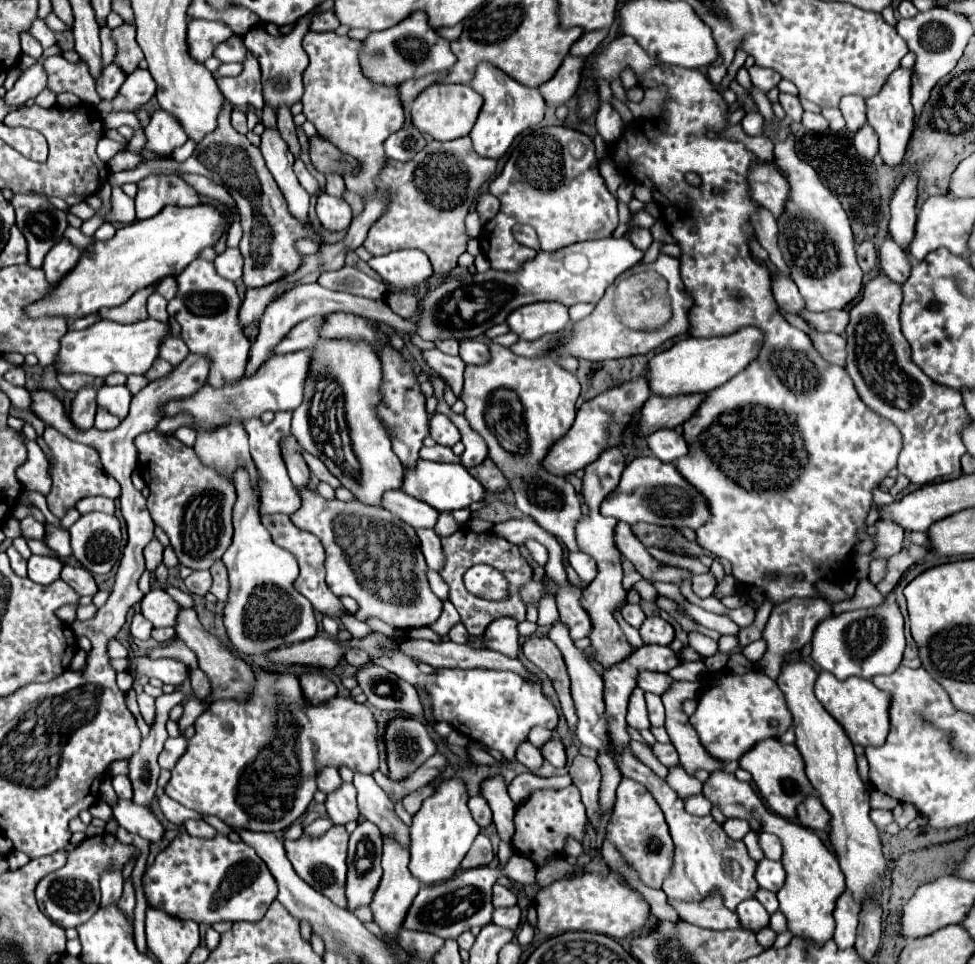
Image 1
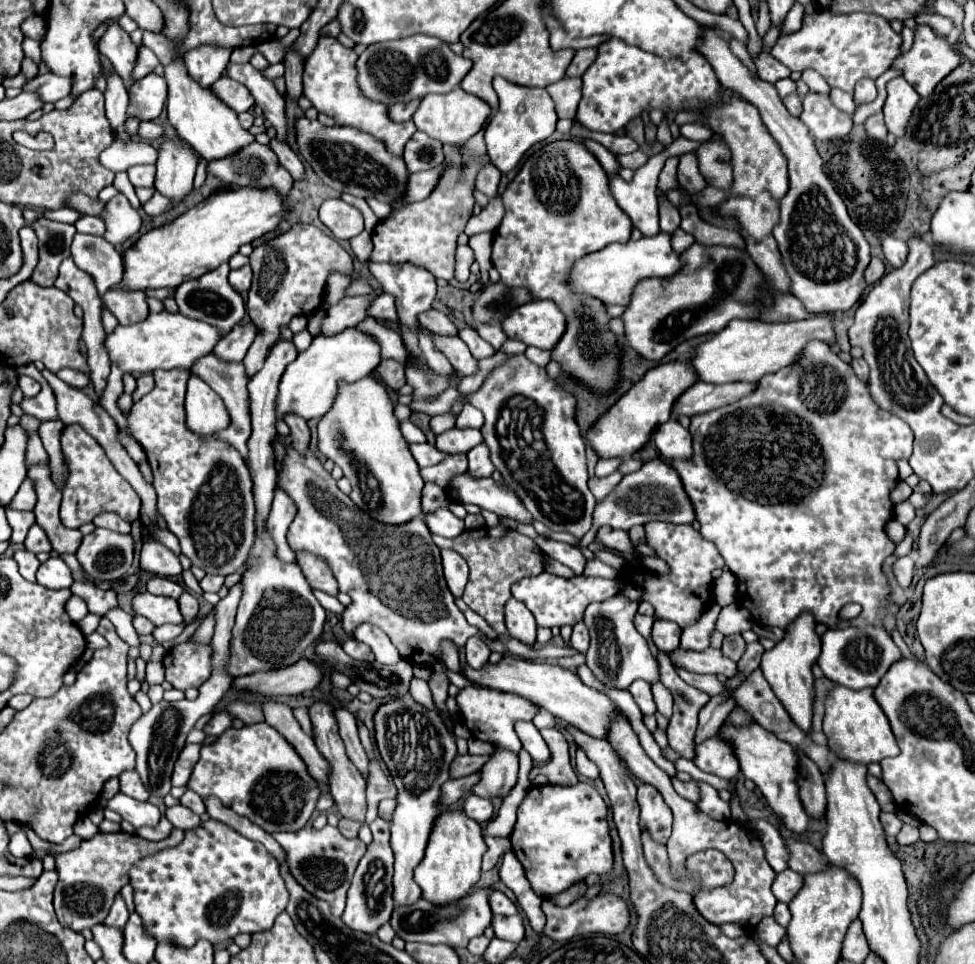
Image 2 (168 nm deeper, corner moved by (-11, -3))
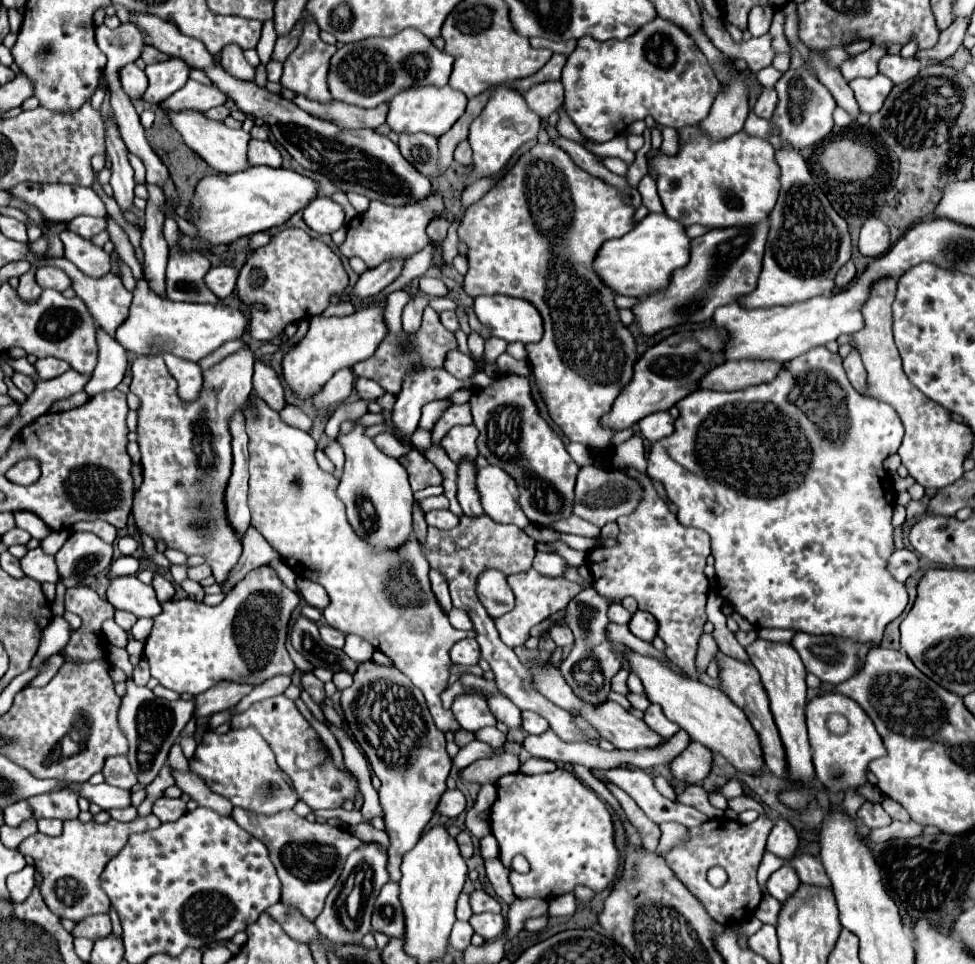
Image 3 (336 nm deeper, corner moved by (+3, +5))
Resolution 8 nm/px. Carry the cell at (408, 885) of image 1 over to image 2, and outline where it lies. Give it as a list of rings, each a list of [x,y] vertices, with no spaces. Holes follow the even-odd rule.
[[[410,695],[396,697],[382,705],[376,715],[376,745],[382,761],[386,763],[394,785],[398,787],[398,805],[392,817],[392,851],[394,851],[394,903],[410,905],[422,899],[420,887],[414,883],[414,867],[422,861],[428,835],[432,831],[434,819],[438,817],[438,791],[444,781],[448,781],[450,761],[456,757],[454,737],[448,733],[442,719],[418,705]]]

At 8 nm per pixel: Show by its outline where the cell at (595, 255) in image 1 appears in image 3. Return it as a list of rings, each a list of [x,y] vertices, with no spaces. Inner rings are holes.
[[[648,213],[630,233],[620,239],[606,241],[596,255],[596,271],[604,283],[620,295],[648,297],[666,289],[676,269],[690,261],[690,237],[682,223],[676,223],[666,213]]]

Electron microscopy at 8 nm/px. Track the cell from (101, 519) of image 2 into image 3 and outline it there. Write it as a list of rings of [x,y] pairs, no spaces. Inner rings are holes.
[[[82,521],[82,523],[76,523],[74,527],[72,527],[72,531],[76,533],[76,531],[88,531],[88,533],[94,533],[94,535],[98,535],[100,539],[104,539],[104,543],[114,543],[116,541],[116,537],[118,537],[118,531],[116,531],[116,527],[112,527],[110,523],[106,523],[106,521]]]

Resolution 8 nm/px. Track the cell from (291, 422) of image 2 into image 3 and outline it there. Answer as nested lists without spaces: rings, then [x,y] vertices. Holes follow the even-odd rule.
[[[260,359],[254,361],[252,387],[254,387],[254,393],[258,397],[262,397],[274,411],[280,411],[286,405],[280,377],[276,375],[276,371],[272,367],[264,365]]]

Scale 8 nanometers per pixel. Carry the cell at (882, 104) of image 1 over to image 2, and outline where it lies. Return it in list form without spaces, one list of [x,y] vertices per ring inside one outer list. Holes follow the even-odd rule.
[[[896,77],[886,85],[888,97],[884,103],[884,121],[888,131],[894,137],[902,137],[906,133],[906,123],[910,121],[910,115],[914,107],[918,105],[918,93],[906,83],[906,79]]]

